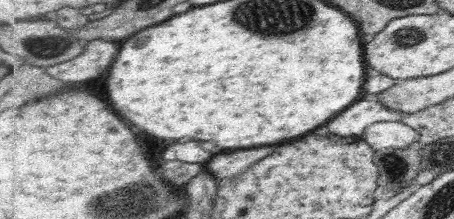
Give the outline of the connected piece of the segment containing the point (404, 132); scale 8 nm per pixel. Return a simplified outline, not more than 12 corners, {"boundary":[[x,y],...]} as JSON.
{"boundary":[[402,122],[373,123],[362,136],[373,149],[405,149],[420,142]]}

